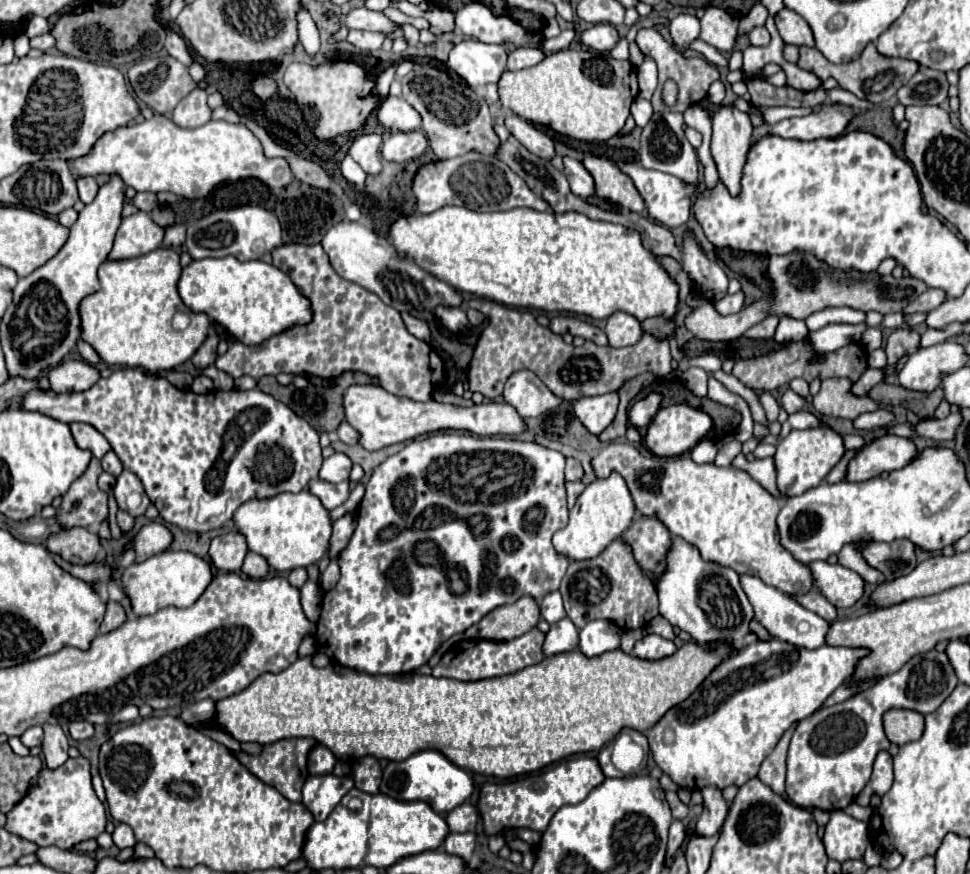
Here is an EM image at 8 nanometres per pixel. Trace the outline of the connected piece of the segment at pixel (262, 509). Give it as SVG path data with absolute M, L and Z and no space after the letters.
M303 490L297 494L281 492L271 498L253 498L243 502L235 514L233 524L239 534L245 536L247 548L267 560L267 564L277 570L307 568L327 554L327 544L331 536L329 512L319 504L317 496Z

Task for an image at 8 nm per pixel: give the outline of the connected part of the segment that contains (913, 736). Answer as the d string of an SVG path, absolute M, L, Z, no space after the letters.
M891 708L883 714L885 736L889 742L893 742L897 746L919 740L919 736L923 734L923 726L925 726L923 714L919 714L915 710Z

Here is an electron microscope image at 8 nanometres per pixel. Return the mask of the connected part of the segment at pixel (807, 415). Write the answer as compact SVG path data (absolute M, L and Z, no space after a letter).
M801 410L801 412L795 412L795 414L789 414L789 418L785 420L785 424L783 424L783 432L781 432L781 436L787 436L791 430L803 430L803 428L813 428L813 426L819 426L821 422L811 414L811 412L805 412L805 410Z

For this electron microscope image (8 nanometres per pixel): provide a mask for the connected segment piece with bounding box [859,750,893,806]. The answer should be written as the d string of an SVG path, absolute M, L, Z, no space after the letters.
M881 750L875 758L873 764L873 774L871 780L867 782L867 786L863 788L863 792L859 794L859 804L861 806L869 806L869 800L873 794L883 796L893 784L893 758L887 750Z

